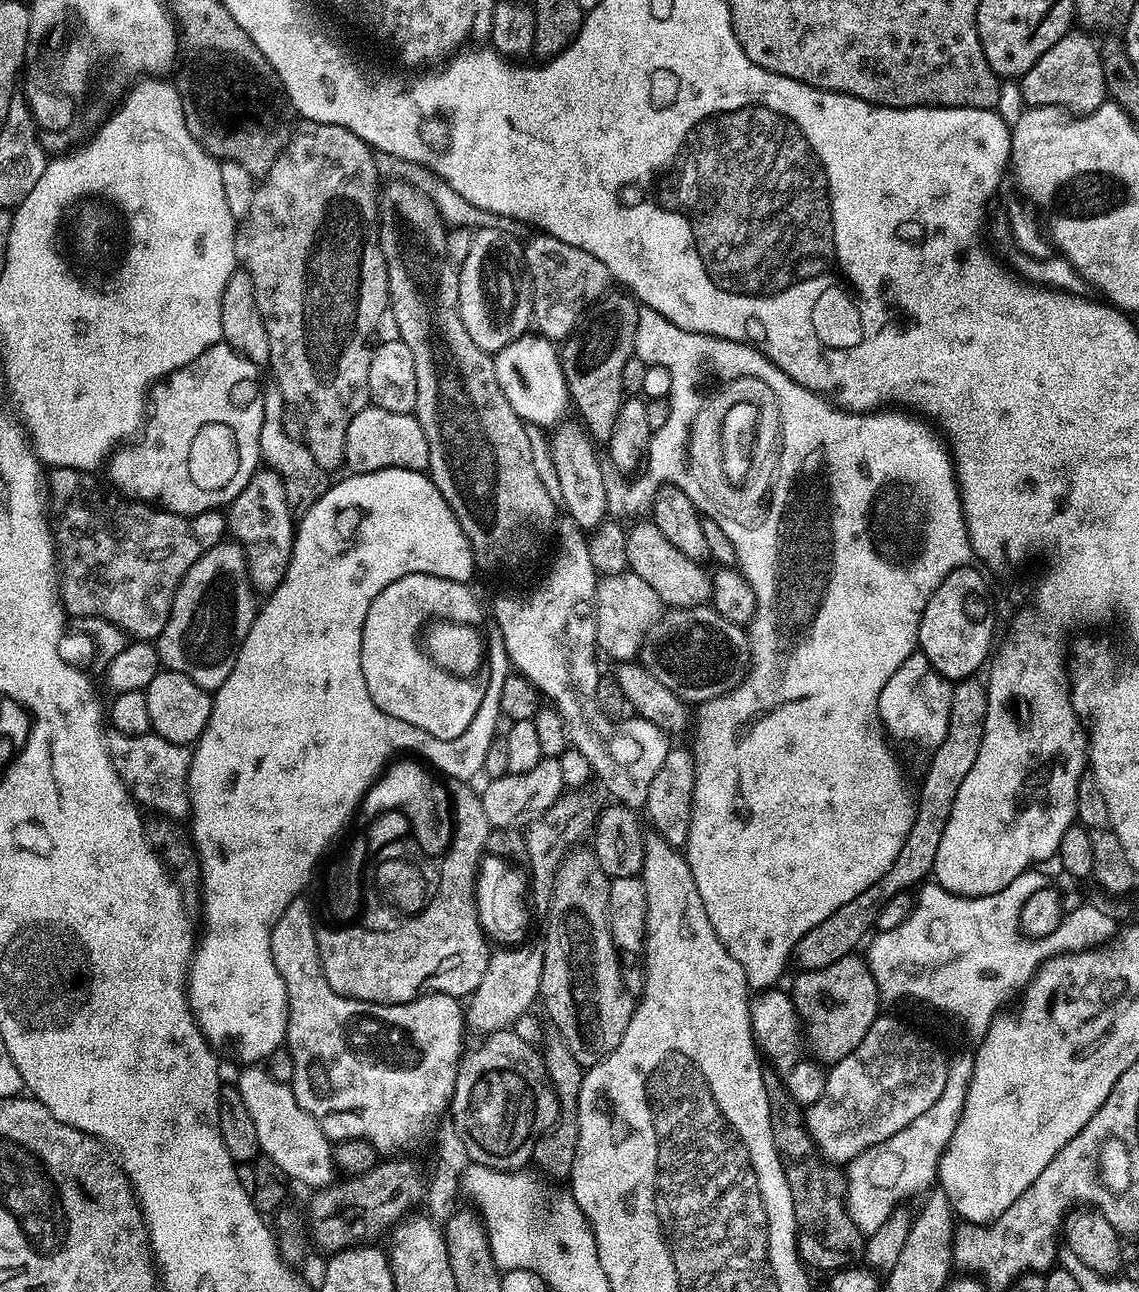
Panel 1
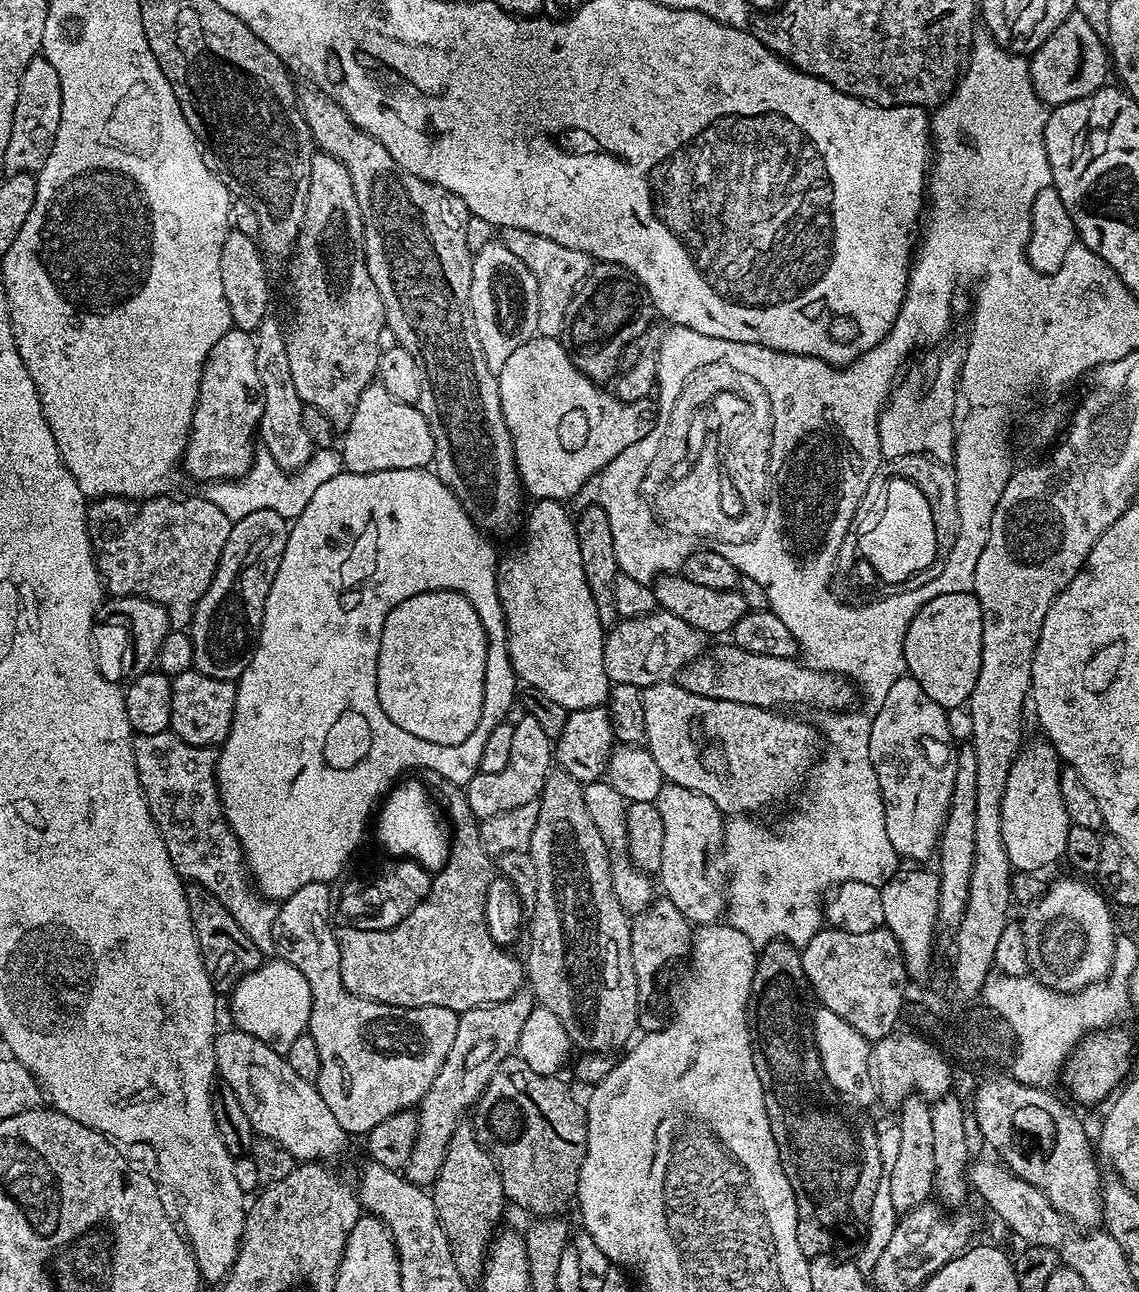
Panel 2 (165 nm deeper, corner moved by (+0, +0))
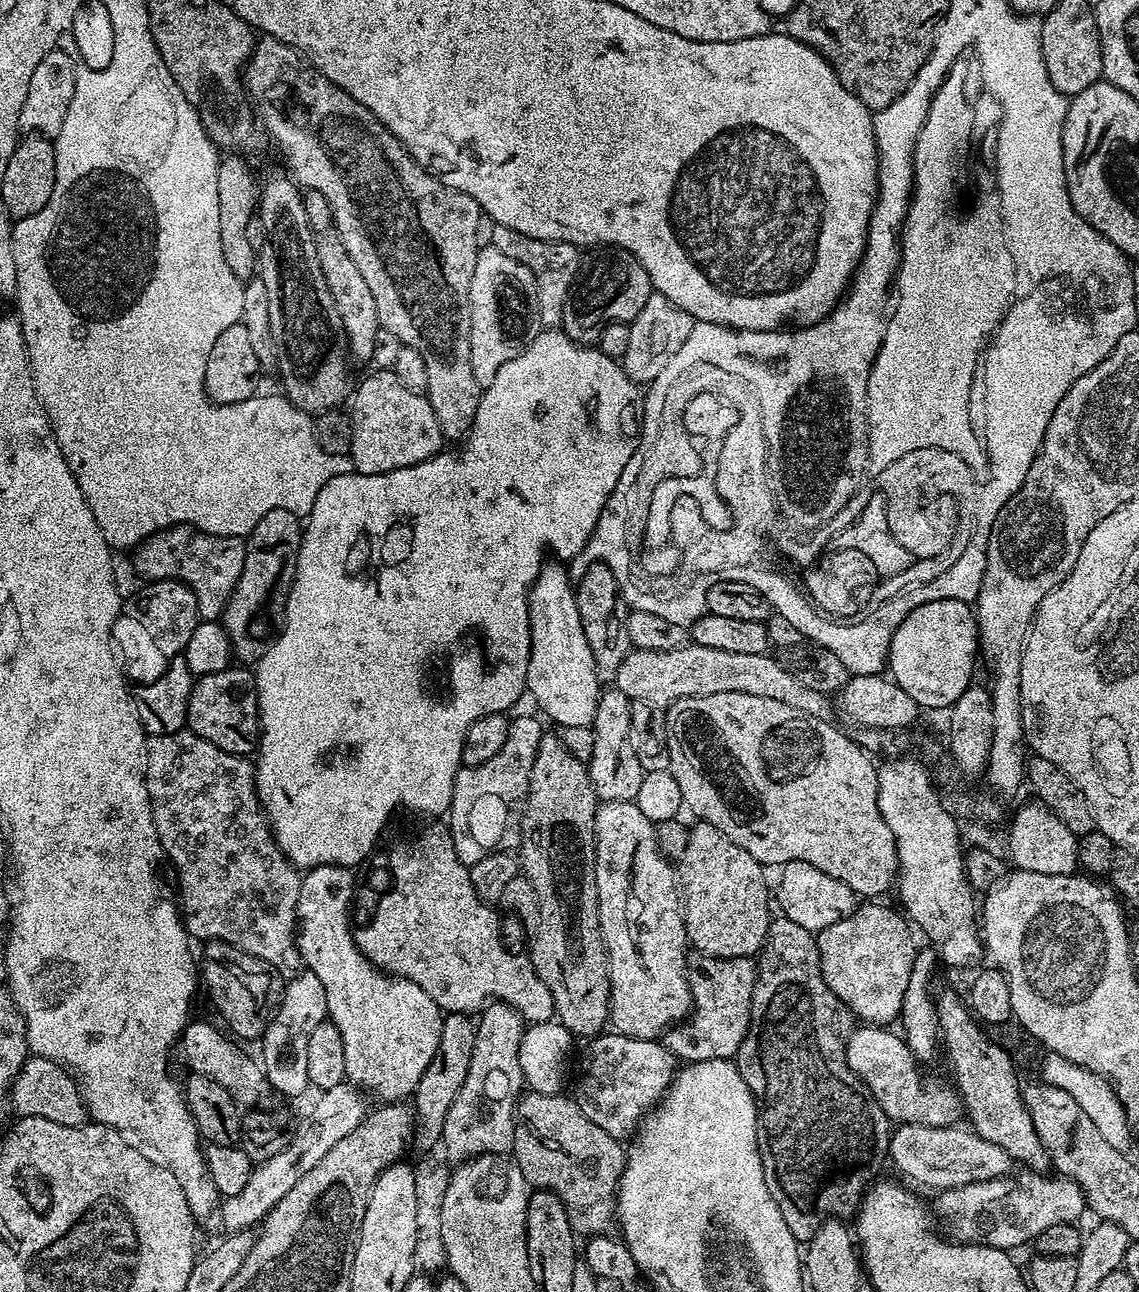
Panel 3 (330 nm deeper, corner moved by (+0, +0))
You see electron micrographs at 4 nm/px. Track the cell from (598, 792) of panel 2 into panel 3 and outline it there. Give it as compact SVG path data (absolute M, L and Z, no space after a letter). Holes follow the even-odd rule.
M633 801L597 803L594 814L596 835L596 889L598 918L604 949L608 951L610 978L611 1027L630 1038L654 1040L663 1037L679 1020L687 1021L692 1010L692 995L688 985L690 945L684 925L682 896L678 891L678 872L673 861L660 852L656 841L656 825Z

